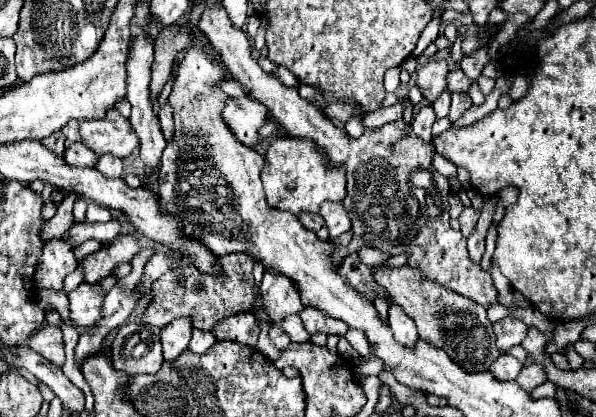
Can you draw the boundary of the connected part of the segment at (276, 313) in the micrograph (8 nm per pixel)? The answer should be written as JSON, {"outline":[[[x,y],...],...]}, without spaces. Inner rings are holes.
{"outline":[[[263,272],[261,296],[273,324],[279,324],[281,318],[287,314],[299,314],[303,310],[297,288],[293,288],[293,282],[285,280],[285,276],[273,276],[273,272]]]}

